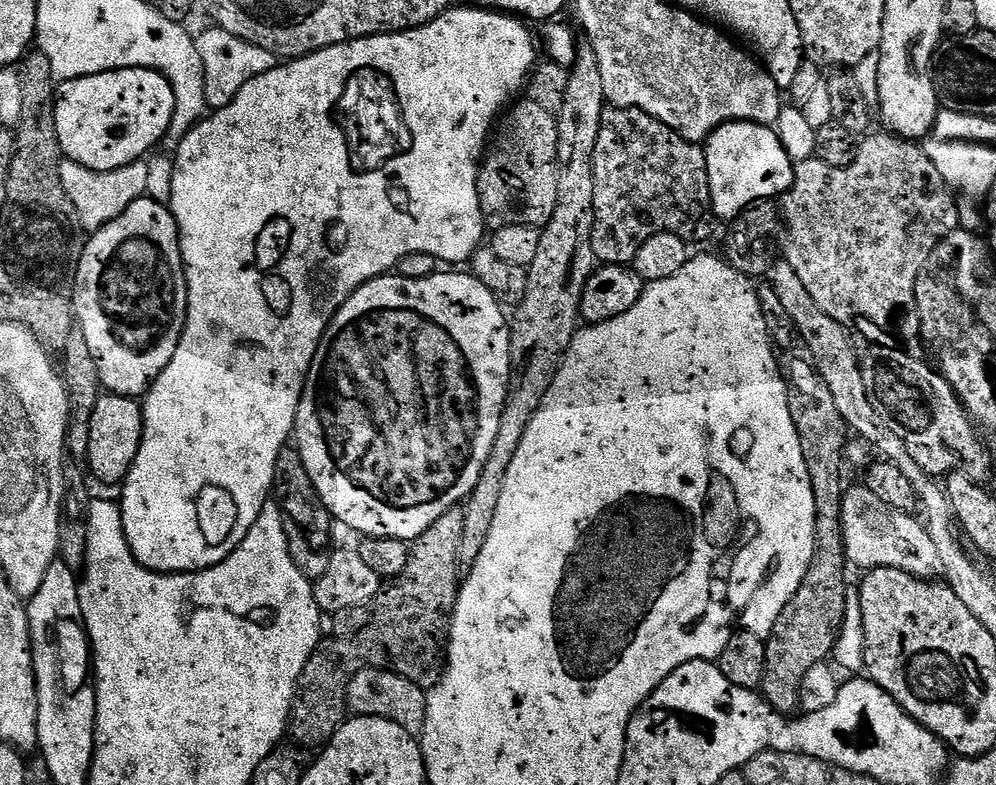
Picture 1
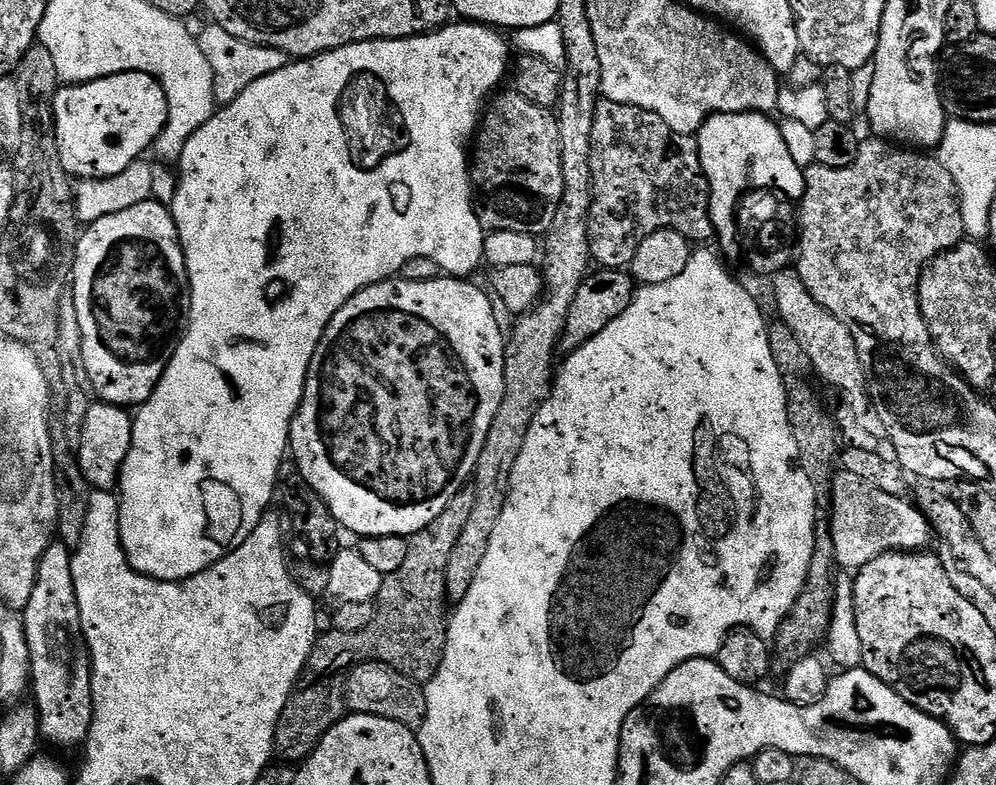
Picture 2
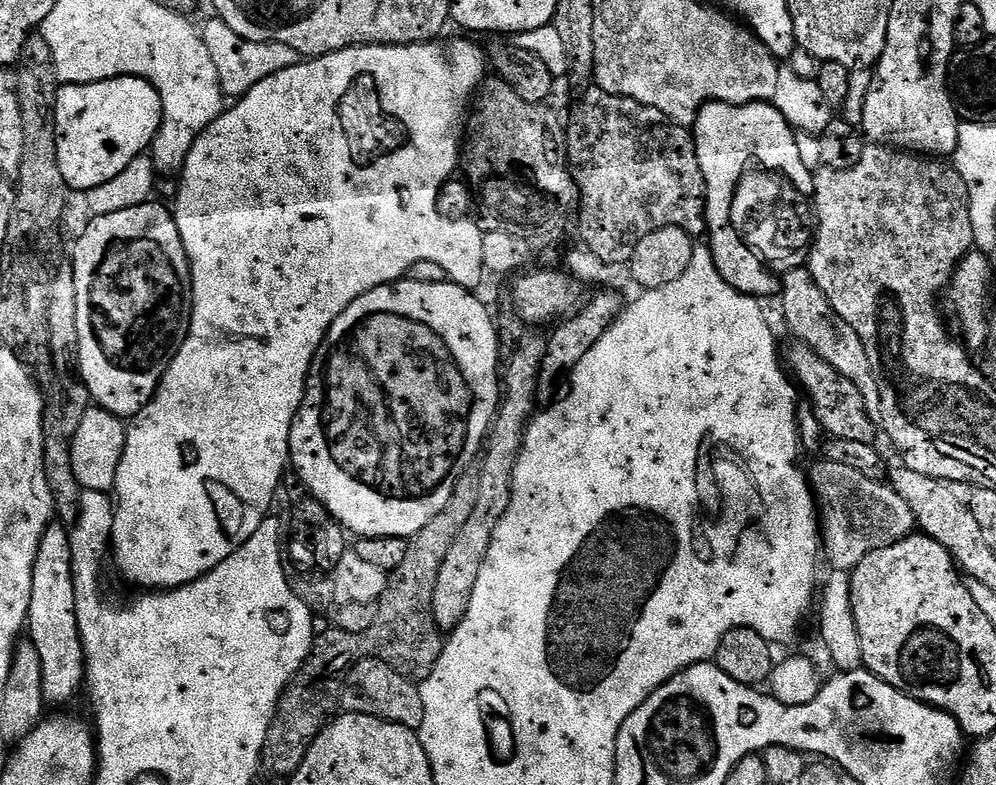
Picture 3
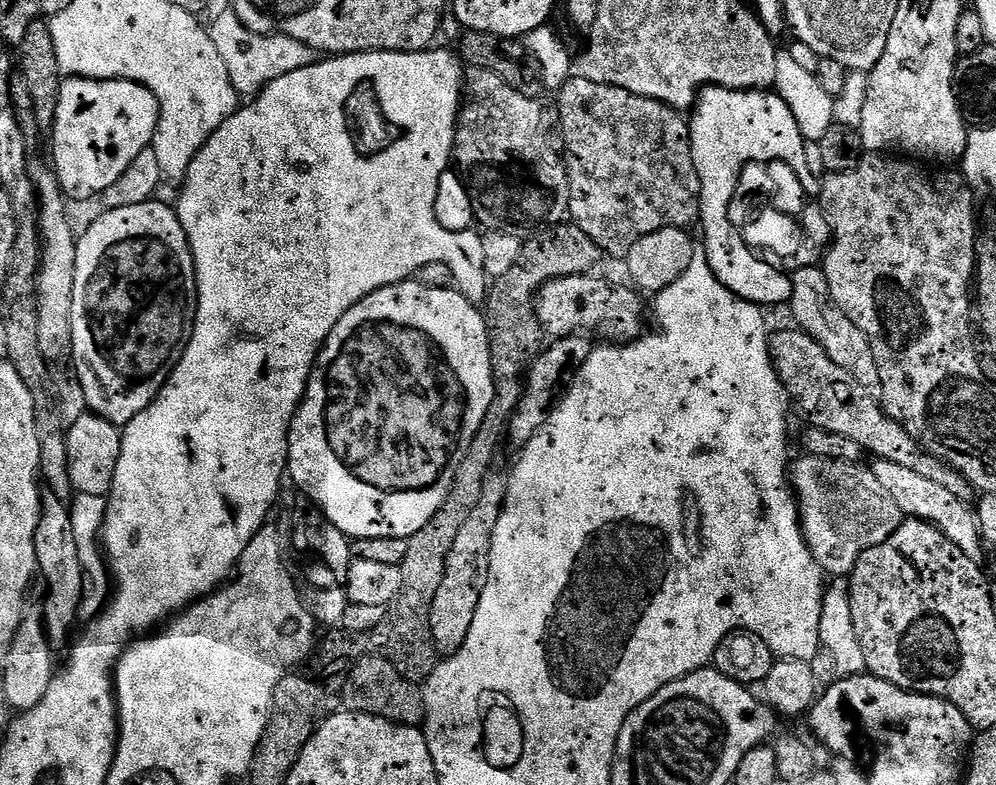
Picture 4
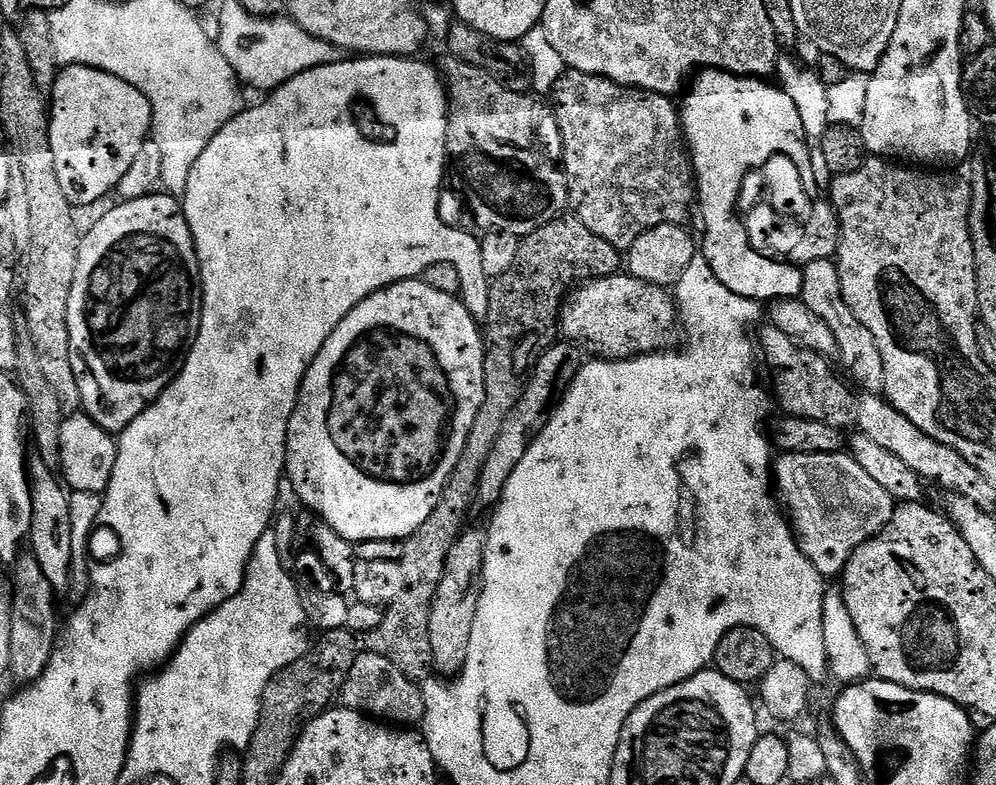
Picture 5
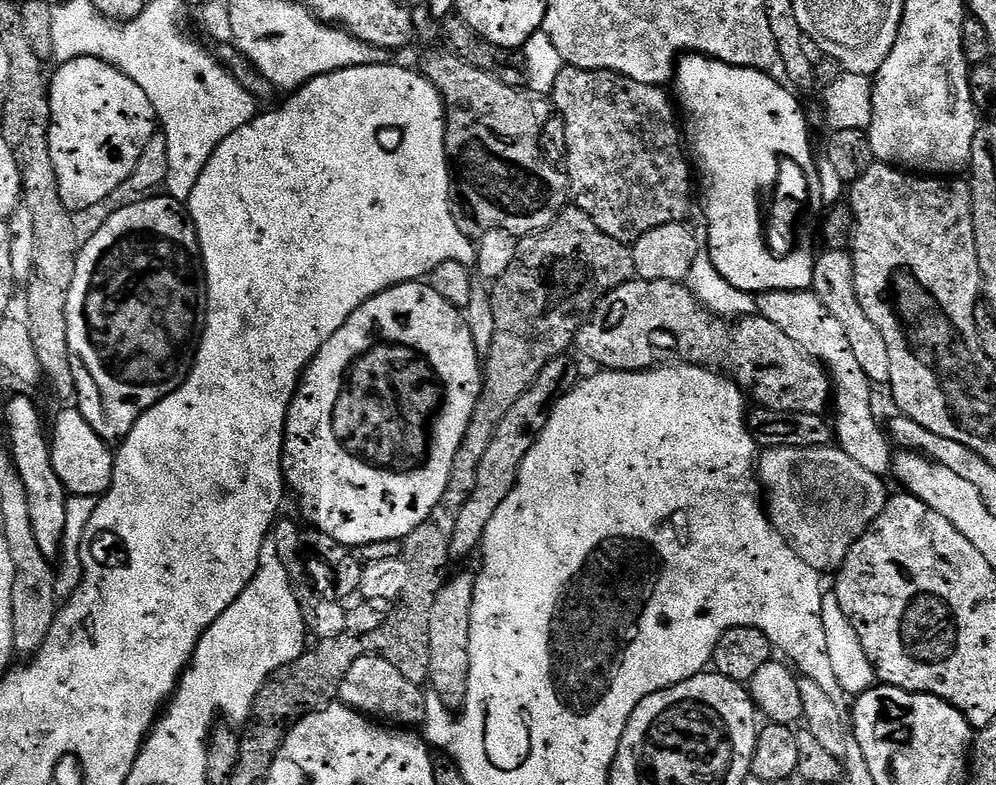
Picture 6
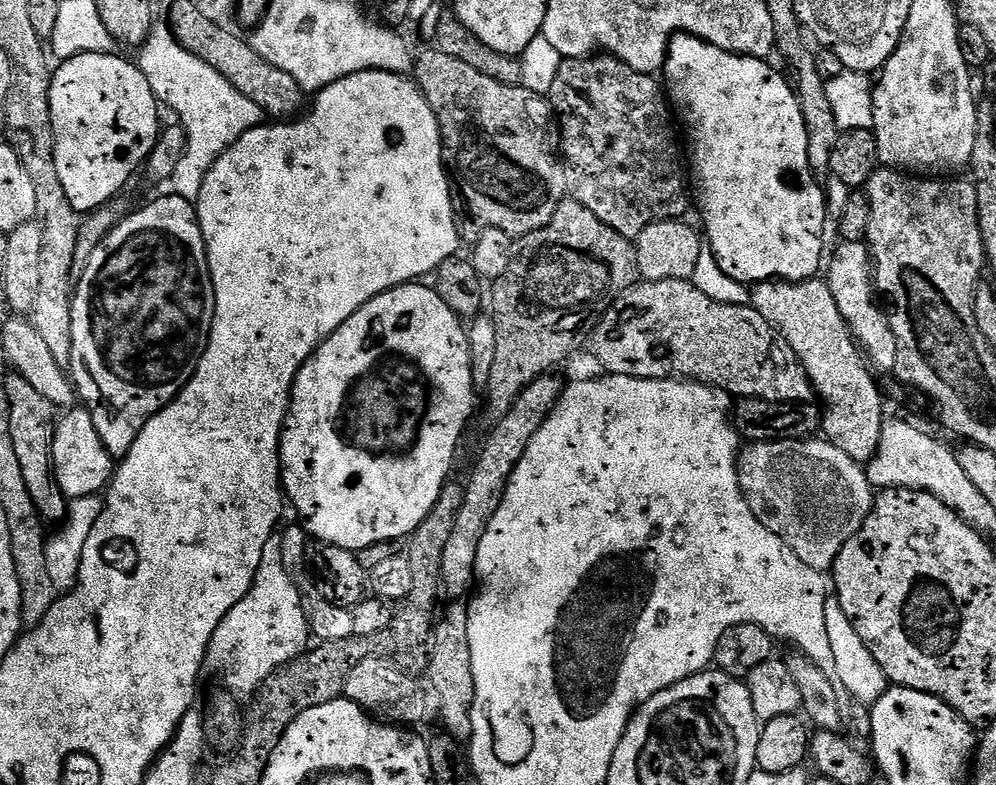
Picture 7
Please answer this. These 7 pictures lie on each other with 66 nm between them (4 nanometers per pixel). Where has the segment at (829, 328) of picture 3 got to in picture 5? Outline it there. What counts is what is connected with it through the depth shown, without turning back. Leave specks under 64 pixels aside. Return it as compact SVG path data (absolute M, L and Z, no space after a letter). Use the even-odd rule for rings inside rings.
M832 260L810 262L802 268L802 290L799 299L804 301L807 308L814 310L814 314L818 314L818 318L822 318L826 326L830 326L836 339L838 358L848 367L847 375L863 391L869 394L883 393L886 369L882 366L882 354L878 350L878 342L874 342L874 334L870 334L870 330L866 330L866 326L862 326L858 318L854 318L850 306L846 306L842 298L838 270Z

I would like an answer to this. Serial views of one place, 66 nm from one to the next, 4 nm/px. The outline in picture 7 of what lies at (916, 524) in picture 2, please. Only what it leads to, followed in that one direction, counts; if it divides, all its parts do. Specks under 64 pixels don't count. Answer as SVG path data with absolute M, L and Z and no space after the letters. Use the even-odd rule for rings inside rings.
M823 438L749 443L741 447L736 473L746 502L750 502L750 510L754 510L754 518L758 518L770 534L782 538L782 542L786 542L786 546L790 546L790 550L794 550L794 554L815 572L827 573L831 569L842 546L860 533L872 512L874 489L867 471L857 460L850 458L850 454L842 454L838 446Z

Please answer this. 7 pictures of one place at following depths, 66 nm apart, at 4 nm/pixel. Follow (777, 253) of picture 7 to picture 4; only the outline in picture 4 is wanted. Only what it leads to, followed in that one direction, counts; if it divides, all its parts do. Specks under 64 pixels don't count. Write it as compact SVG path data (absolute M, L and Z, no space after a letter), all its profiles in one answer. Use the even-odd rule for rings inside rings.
M709 86L696 97L695 105L690 112L690 127L694 166L698 170L700 179L698 228L704 231L702 246L706 250L710 270L714 270L718 282L722 282L722 286L729 288L738 298L761 306L787 305L792 298L791 275L785 274L775 263L772 265L759 260L760 256L753 249L748 248L741 229L730 222L730 204L744 167L750 163L768 165L773 157L782 159L787 166L790 166L790 170L794 170L808 198L819 197L821 181L814 174L810 174L810 170L806 170L806 150L804 149L806 141L798 130L798 122L794 122L794 114L790 114L790 108L786 106L786 102L772 90L741 90Z

